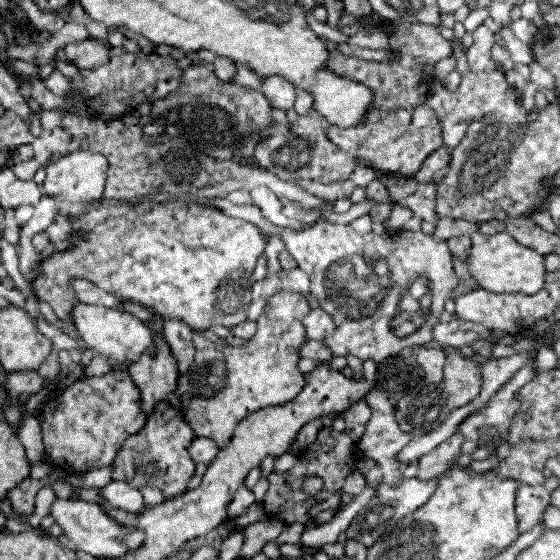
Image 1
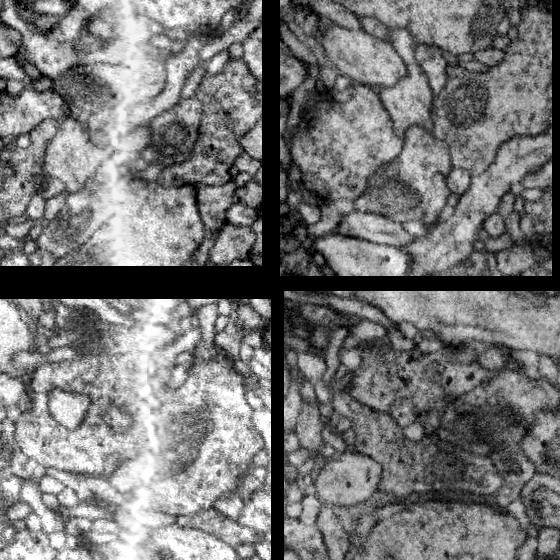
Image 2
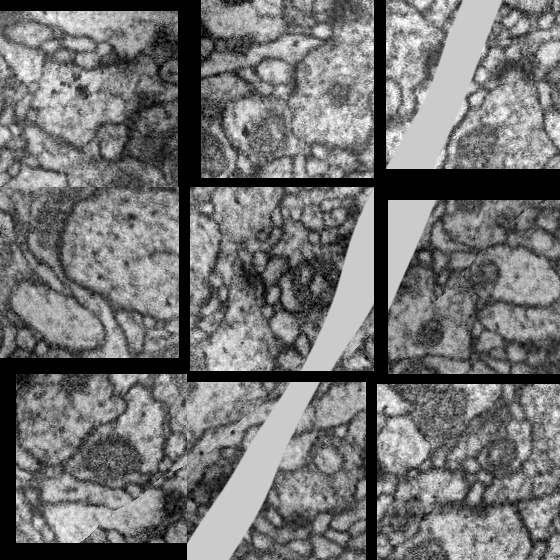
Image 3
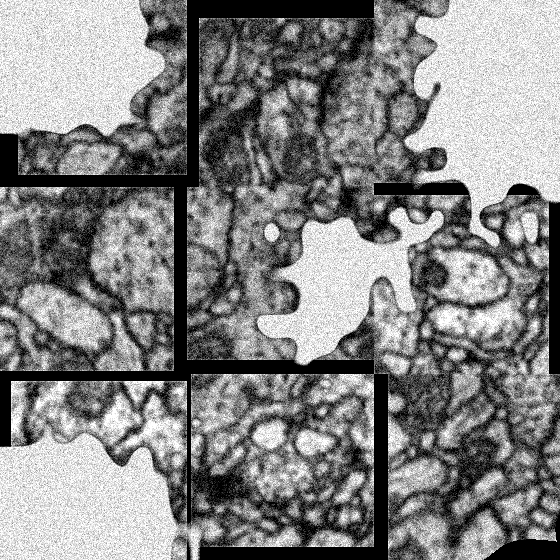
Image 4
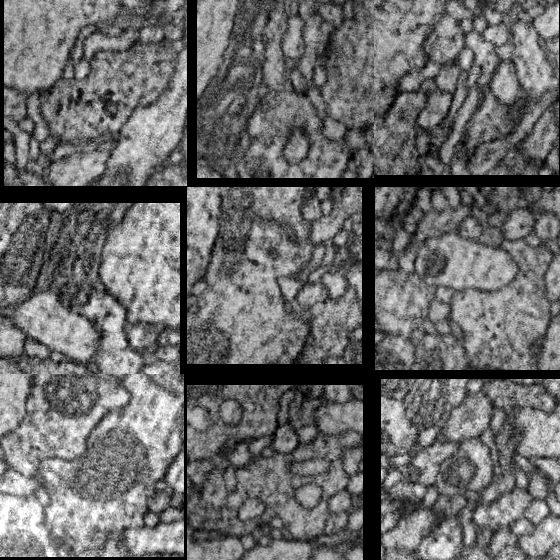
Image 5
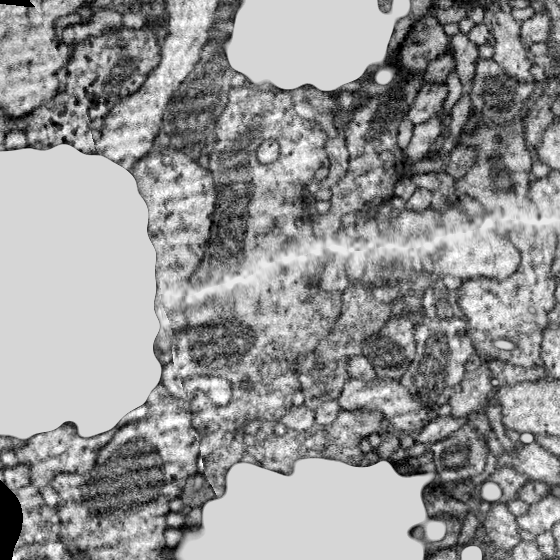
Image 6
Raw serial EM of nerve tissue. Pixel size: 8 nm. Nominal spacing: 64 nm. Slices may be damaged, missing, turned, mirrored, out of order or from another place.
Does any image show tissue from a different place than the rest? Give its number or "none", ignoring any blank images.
none

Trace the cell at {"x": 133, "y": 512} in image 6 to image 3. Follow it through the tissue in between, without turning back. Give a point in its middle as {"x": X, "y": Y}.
{"x": 129, "y": 450}

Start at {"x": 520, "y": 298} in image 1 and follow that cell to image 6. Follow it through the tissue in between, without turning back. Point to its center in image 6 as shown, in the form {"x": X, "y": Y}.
{"x": 506, "y": 320}

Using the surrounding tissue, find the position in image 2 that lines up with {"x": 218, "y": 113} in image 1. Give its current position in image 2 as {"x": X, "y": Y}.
{"x": 517, "y": 411}

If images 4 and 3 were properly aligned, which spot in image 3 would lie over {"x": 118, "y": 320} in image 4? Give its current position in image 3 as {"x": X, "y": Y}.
{"x": 103, "y": 315}

